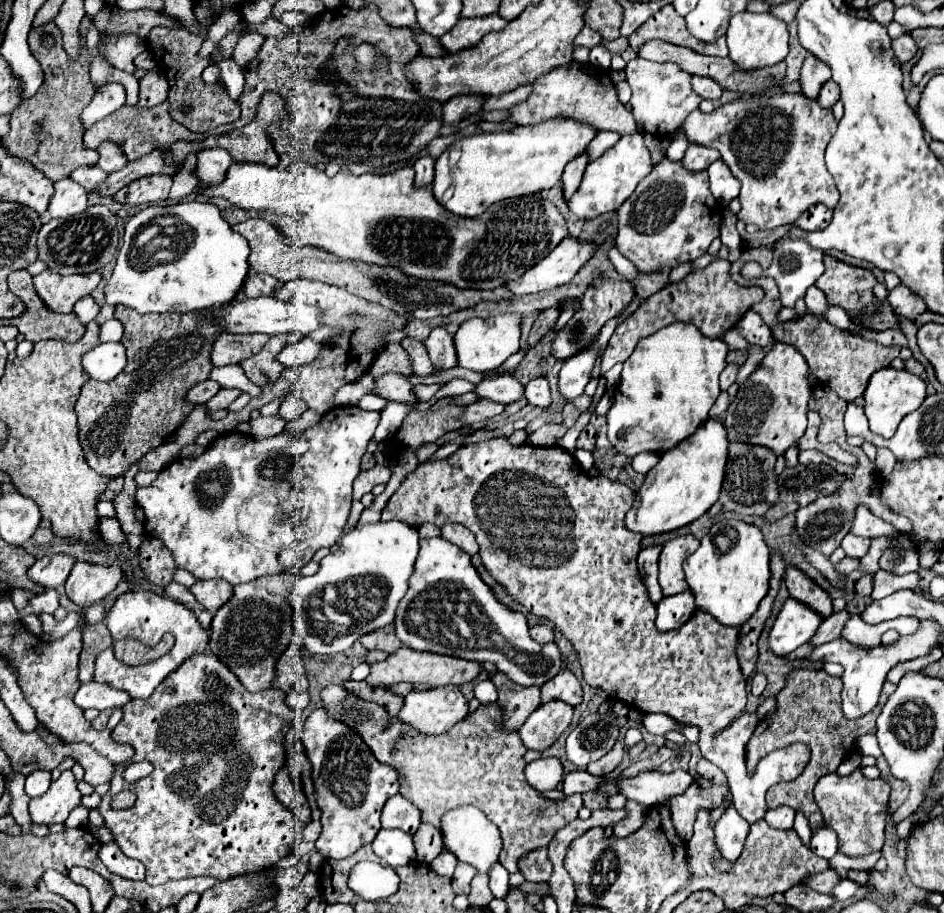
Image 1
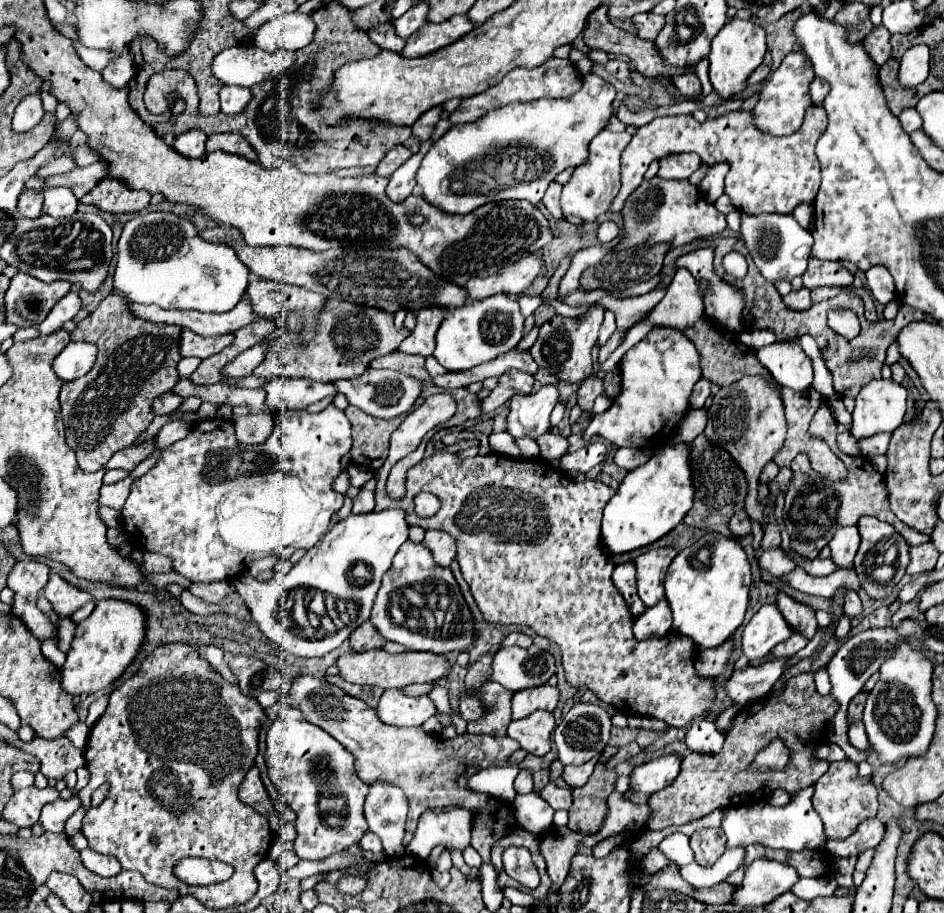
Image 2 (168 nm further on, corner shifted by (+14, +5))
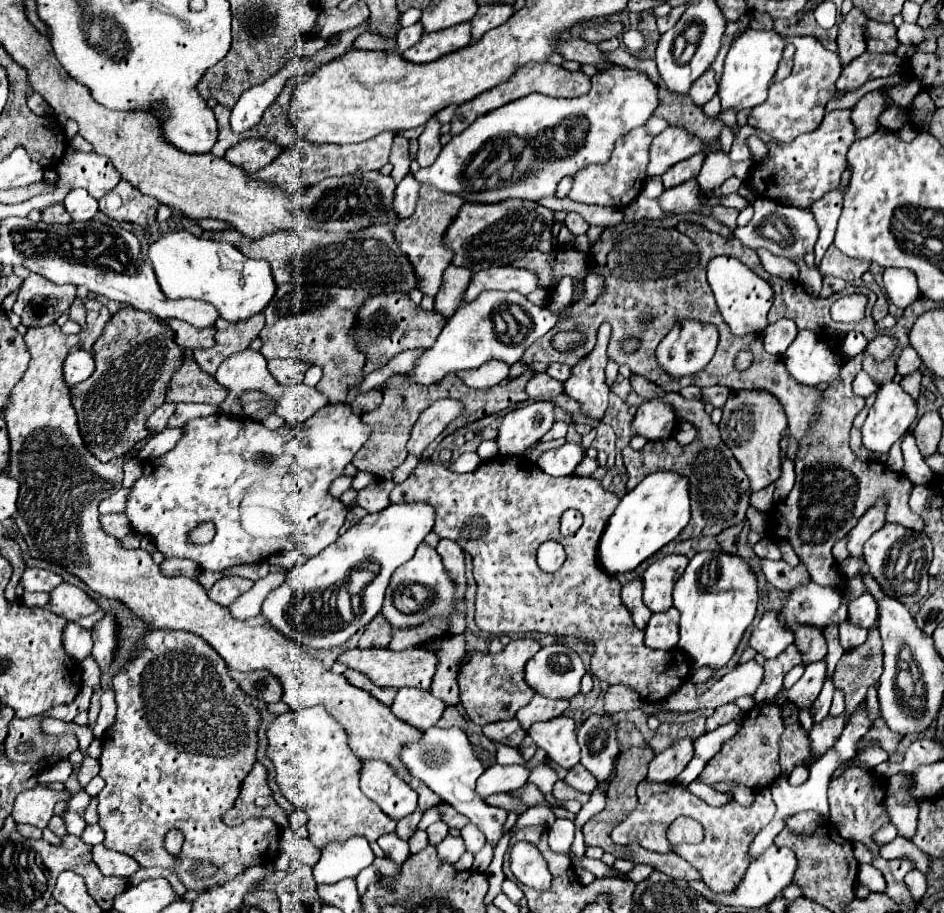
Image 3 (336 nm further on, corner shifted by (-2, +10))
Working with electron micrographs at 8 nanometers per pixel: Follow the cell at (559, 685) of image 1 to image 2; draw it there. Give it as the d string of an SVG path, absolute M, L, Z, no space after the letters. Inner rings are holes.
M552 685L544 687L534 687L528 691L518 691L512 697L512 719L524 719L530 713L544 709L544 711L554 711L558 705L558 689Z

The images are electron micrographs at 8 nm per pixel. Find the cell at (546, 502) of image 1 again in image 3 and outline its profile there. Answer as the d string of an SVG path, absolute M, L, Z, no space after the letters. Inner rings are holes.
M442 398L420 414L408 440L408 452L414 454L420 462L416 470L402 484L394 486L394 490L390 492L390 502L430 504L436 510L434 532L440 538L450 538L454 542L460 542L460 546L474 558L474 580L478 584L476 626L480 630L488 634L544 632L554 636L576 636L586 644L594 646L590 670L596 678L608 684L624 684L632 688L644 702L646 700L664 702L664 698L668 698L672 690L678 690L684 684L684 680L688 680L692 662L688 662L688 656L678 648L664 652L664 650L652 650L644 644L644 630L636 628L630 610L622 604L620 598L622 586L618 584L616 574L604 572L604 568L598 564L598 542L604 532L604 524L620 504L620 496L616 492L604 490L600 480L594 478L580 478L576 474L554 478L542 472L538 464L530 462L526 456L516 458L516 456L500 454L496 458L482 462L474 472L468 474L456 474L442 464L432 464L430 460L424 460L422 458L424 448L440 434L440 430L444 430L456 416L460 416L462 408L464 408L462 402L456 402L454 398ZM568 508L580 510L584 524L574 534L562 536L560 516ZM546 540L556 540L566 550L564 566L552 574L540 570L540 566L536 564L536 550Z

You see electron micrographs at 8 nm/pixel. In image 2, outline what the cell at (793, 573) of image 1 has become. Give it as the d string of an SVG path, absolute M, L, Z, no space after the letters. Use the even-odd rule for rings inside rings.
M782 593L778 595L776 605L778 605L784 621L786 621L796 633L804 635L806 639L812 639L812 637L814 637L814 633L818 631L818 625L816 625L816 617L814 617L816 613L814 613L810 607L806 607L806 605L802 605L802 603L796 603L794 599L790 599L790 597L782 595Z

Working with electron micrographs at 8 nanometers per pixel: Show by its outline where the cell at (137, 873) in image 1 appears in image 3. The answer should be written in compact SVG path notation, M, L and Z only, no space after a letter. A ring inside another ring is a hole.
M102 844L92 848L92 856L106 876L132 876L140 868L140 864L134 858L128 858L128 854L118 854Z

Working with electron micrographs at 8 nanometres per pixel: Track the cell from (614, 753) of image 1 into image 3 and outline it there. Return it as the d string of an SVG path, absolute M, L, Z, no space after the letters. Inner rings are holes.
M582 764L574 766L564 780L566 780L572 788L576 788L578 792L586 792L586 794L590 794L590 792L598 786L596 778L592 778L592 774L588 774L588 770L584 770Z

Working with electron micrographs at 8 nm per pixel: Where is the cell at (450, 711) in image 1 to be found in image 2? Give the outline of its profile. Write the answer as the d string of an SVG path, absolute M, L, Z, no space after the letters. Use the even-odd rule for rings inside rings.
M388 689L382 693L376 711L386 725L420 727L436 713L436 705L430 697L408 697L400 689Z

